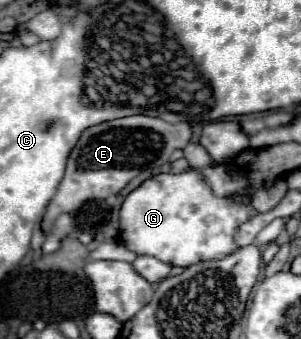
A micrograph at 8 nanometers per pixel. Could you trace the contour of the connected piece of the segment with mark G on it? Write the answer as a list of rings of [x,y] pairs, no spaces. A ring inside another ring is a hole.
[[[183,171],[183,173],[161,173],[145,183],[141,183],[133,193],[127,195],[121,207],[121,243],[135,251],[137,255],[151,255],[165,263],[189,267],[199,261],[219,259],[233,253],[237,247],[233,243],[235,229],[253,217],[253,207],[243,205],[239,197],[215,197],[211,187],[205,183],[199,171]]]

